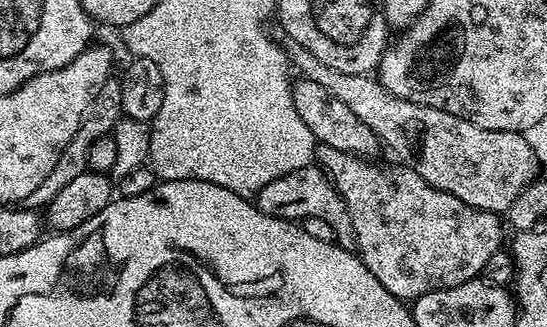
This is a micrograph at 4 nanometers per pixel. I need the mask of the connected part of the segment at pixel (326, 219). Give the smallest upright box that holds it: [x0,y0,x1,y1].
[256,165,358,251]

